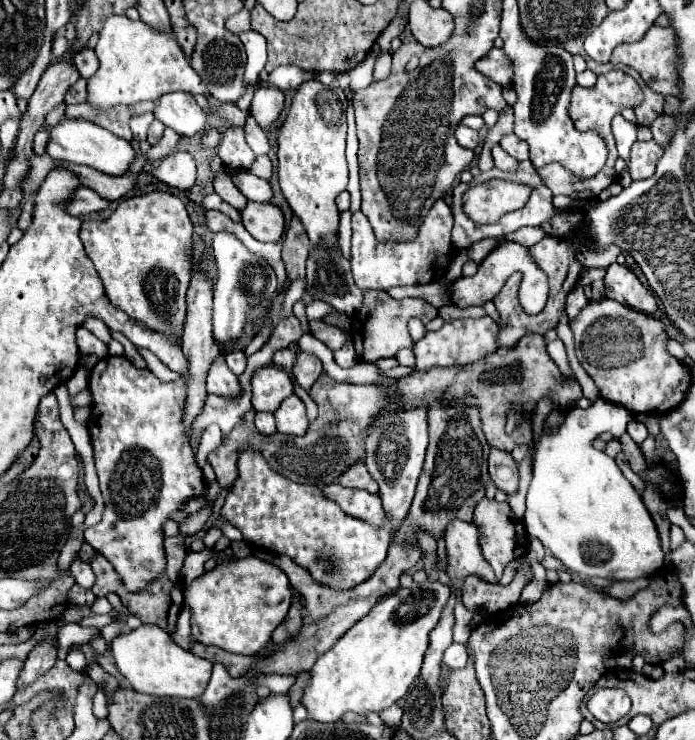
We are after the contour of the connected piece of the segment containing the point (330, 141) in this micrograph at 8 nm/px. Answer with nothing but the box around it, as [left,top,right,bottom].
[279,80,347,248]

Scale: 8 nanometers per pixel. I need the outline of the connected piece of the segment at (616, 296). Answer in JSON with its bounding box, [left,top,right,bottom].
[605,264,657,314]

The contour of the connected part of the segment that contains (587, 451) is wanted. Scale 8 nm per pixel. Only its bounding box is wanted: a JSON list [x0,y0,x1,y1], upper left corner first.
[523,398,665,582]

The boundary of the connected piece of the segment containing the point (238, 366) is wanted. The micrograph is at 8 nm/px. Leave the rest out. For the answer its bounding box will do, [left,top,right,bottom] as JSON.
[225,350,247,376]

